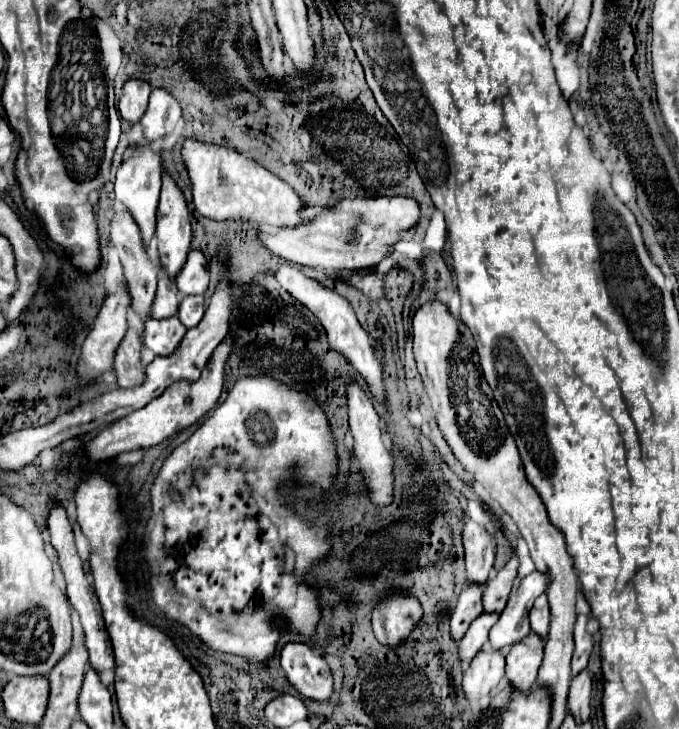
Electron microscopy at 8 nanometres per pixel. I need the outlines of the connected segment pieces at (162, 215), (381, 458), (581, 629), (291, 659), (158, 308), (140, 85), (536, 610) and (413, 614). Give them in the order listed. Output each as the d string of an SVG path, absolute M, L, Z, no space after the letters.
M162 170L162 194L160 194L160 204L158 204L158 214L156 216L158 216L156 236L158 236L160 262L162 262L162 268L168 270L170 278L174 278L186 262L192 236L190 236L190 210L186 206L184 192L166 170Z
M348 378L346 382L346 400L348 400L348 414L350 414L350 432L354 436L354 454L360 460L360 468L366 474L372 502L378 506L388 506L392 502L392 456L384 448L384 442L382 442L380 416L372 400L368 398L368 394L362 390L358 380L354 378Z
M580 614L576 620L576 628L574 628L574 656L572 656L572 676L576 676L582 668L586 668L588 664L588 656L592 652L594 646L594 638L592 634L586 630L588 624L588 616Z
M288 642L280 652L280 664L300 694L312 700L328 700L332 696L332 674L324 656L308 644Z
M170 278L158 280L156 300L152 306L152 318L172 318L176 314L176 308L180 304L180 292Z
M130 78L124 84L124 92L122 92L120 102L118 102L120 116L128 122L138 122L142 118L142 114L146 112L150 92L152 92L152 86L146 80Z
M546 596L536 598L536 604L530 610L530 624L532 624L532 632L546 638L548 624L550 624L550 608L548 608L548 598Z
M388 592L388 600L380 602L372 614L372 628L382 644L396 646L404 642L422 618L422 608L414 598L398 598Z

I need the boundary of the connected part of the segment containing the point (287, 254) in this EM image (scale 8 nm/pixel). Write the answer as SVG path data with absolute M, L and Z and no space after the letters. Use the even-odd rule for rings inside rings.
M354 198L338 202L338 206L328 214L318 214L310 220L308 226L300 226L296 230L282 230L278 234L260 232L260 240L272 254L292 264L312 266L324 272L360 270L378 266L396 242L396 234L400 230L412 228L418 218L418 202L410 198Z

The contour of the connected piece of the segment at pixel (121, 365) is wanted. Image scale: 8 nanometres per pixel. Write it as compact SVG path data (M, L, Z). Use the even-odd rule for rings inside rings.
M130 328L122 344L118 346L116 358L114 358L120 388L132 388L134 384L140 384L140 380L144 380L144 366L140 362L140 350L142 350L142 340L138 332Z

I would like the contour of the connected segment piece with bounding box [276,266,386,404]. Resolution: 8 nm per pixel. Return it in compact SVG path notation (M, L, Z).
M278 266L276 278L278 278L278 282L282 284L284 290L288 290L296 300L300 300L306 308L310 308L310 312L314 312L318 316L318 320L322 322L322 326L324 326L324 330L328 334L330 346L334 350L342 352L350 360L350 364L366 378L372 394L376 396L376 400L380 404L384 404L386 402L386 396L384 396L384 388L382 388L382 366L378 364L378 358L376 358L376 354L372 350L372 344L370 344L370 338L362 330L362 326L358 324L356 314L354 314L352 306L348 304L348 300L344 300L332 288L322 286L320 282L316 282L312 278L306 278L302 272L298 272L298 270L290 268L290 266Z

